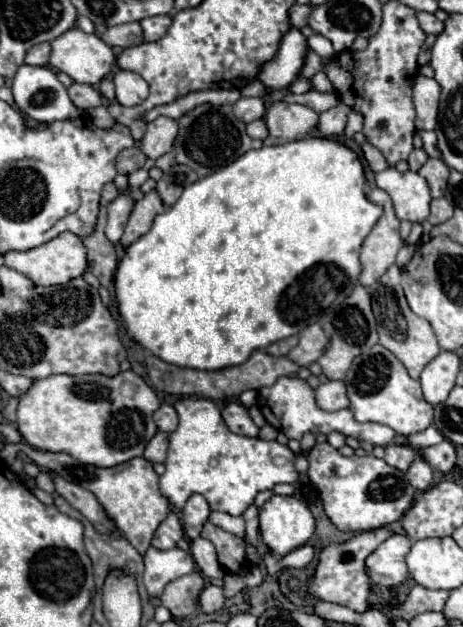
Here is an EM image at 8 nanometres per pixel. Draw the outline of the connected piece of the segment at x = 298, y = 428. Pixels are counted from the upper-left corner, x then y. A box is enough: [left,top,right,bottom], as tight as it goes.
[259,376,407,446]

